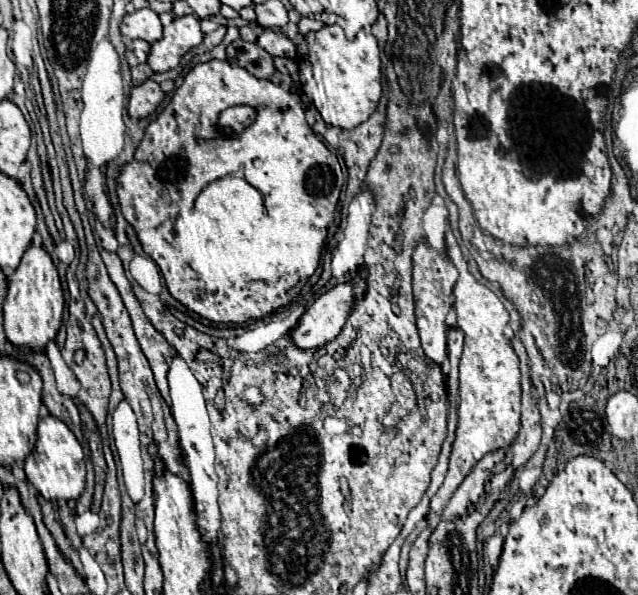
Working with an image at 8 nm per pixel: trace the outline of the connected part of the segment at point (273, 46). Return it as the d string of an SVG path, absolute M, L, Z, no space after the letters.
M271 28L263 30L257 44L261 48L265 48L271 56L285 56L285 58L295 58L297 56L295 44L283 32L277 32L277 30L271 30Z

